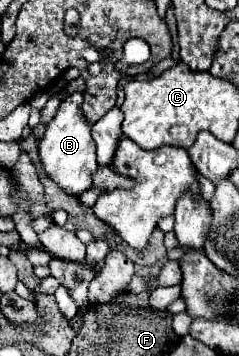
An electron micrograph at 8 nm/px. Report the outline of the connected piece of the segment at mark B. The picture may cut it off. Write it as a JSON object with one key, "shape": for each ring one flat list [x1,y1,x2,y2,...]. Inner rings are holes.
{"shape":[[75,91,71,93,47,125,47,133,43,141,39,143,39,157,47,171,47,175,69,195,79,195,91,187,91,173,97,169,97,153,95,153,95,141,91,137,91,123,81,115,81,103,83,93]]}

